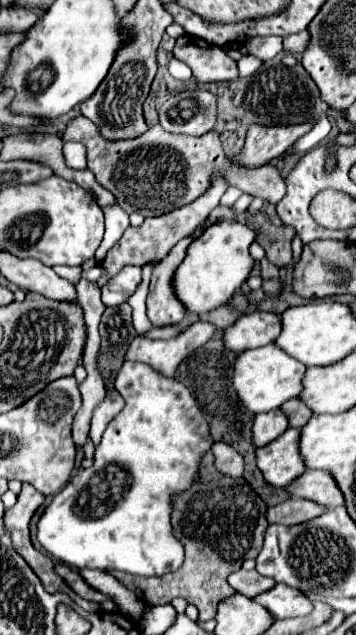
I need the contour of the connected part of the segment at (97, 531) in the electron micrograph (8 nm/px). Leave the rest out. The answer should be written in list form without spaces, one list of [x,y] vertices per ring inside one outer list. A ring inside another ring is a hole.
[[[126,361],[122,365],[122,371],[116,377],[116,389],[118,393],[126,399],[124,409],[108,423],[106,431],[102,433],[100,443],[94,447],[94,465],[88,469],[80,469],[70,481],[68,485],[52,499],[52,503],[46,507],[44,515],[38,521],[38,541],[40,545],[56,559],[64,561],[70,567],[76,569],[104,569],[104,571],[124,571],[124,573],[132,573],[132,575],[140,575],[140,577],[162,577],[166,573],[176,571],[182,561],[184,561],[184,545],[172,535],[172,525],[170,525],[170,515],[172,515],[172,499],[174,495],[180,495],[184,491],[188,491],[196,479],[196,473],[200,469],[200,459],[206,451],[210,451],[214,439],[210,435],[210,427],[208,421],[204,417],[204,413],[200,411],[196,399],[192,397],[192,393],[188,391],[188,387],[172,377],[164,377],[162,373],[158,373],[154,367],[150,367],[148,363],[136,363],[136,361]]]

